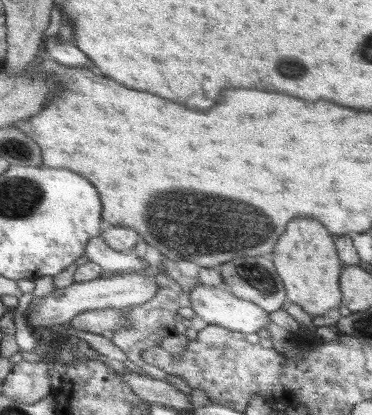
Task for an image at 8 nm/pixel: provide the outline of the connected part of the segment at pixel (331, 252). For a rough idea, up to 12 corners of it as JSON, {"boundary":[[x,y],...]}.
{"boundary":[[291,221],[270,257],[288,303],[337,310],[341,263],[319,221]]}

